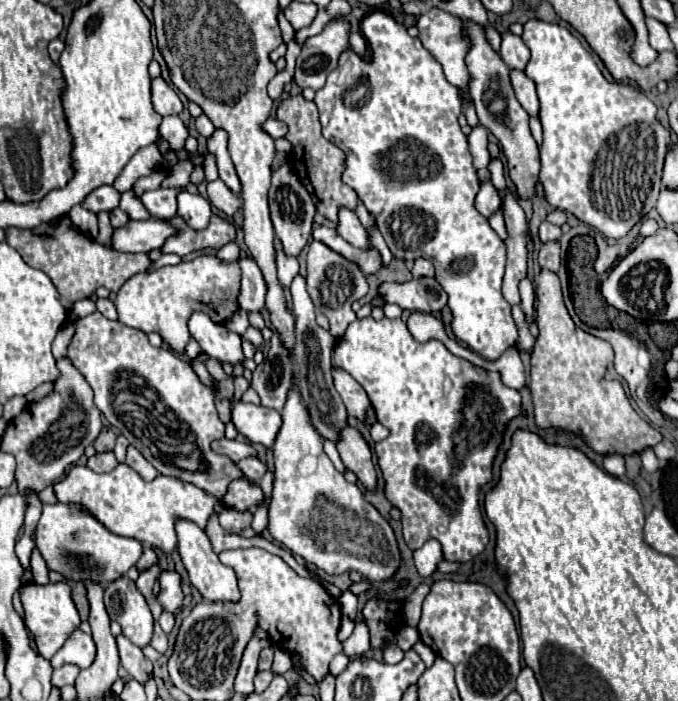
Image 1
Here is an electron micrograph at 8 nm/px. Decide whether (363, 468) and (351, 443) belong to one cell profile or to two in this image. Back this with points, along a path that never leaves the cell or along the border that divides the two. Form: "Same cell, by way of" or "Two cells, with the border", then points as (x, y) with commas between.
Same cell, by way of (359, 456)

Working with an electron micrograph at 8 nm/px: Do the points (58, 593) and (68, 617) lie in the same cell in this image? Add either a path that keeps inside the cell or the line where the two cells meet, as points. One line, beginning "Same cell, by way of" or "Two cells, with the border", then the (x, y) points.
Same cell, by way of (63, 607)

